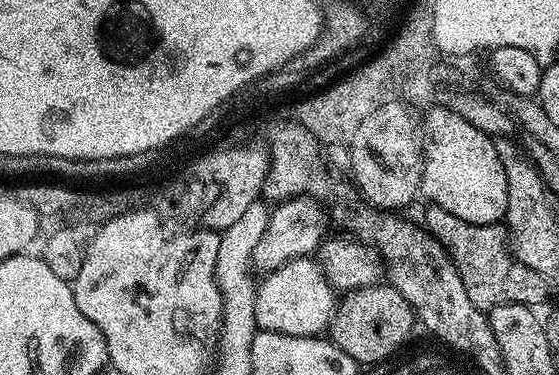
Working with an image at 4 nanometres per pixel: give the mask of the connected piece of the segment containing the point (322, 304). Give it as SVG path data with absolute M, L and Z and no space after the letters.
M316 257L293 258L262 278L265 279L256 283L253 296L253 320L257 330L274 330L300 338L315 338L328 331L339 294L327 280Z

